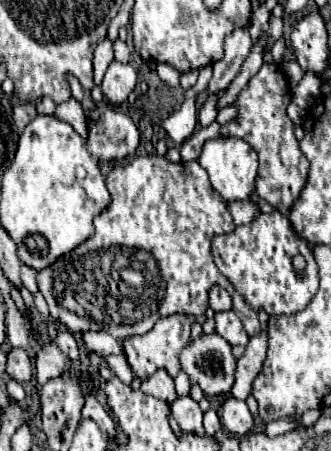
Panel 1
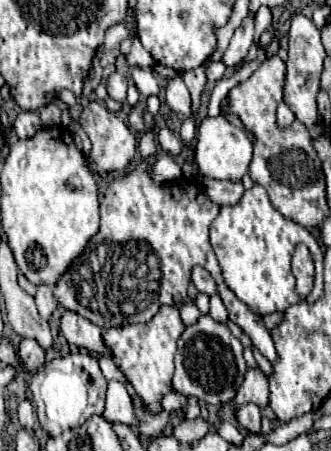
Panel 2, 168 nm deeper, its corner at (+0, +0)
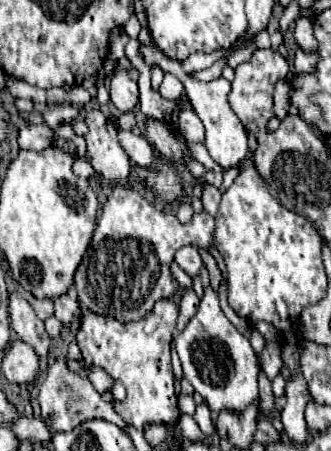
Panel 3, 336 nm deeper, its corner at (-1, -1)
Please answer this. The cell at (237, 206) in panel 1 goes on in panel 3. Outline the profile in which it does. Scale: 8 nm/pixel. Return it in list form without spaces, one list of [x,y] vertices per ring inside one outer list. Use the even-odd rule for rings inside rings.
[[[207,187],[203,189],[203,205],[205,205],[205,211],[209,215],[217,215],[217,209],[219,209],[219,201],[221,201],[221,191],[217,187]]]

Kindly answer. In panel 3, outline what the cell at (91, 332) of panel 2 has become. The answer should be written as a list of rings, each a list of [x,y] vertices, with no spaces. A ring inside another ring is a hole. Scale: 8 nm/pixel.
[[[72,285],[65,295],[55,299],[55,317],[63,325],[69,325],[71,321],[75,321],[79,317],[79,313],[81,313],[81,309],[79,309],[77,292]]]

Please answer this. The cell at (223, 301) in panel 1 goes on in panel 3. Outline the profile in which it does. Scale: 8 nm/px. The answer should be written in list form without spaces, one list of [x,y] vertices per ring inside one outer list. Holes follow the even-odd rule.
[[[189,245],[177,249],[175,261],[177,261],[179,267],[181,267],[183,271],[187,271],[189,275],[199,275],[199,267],[203,265],[203,261],[201,261],[201,257],[199,257],[199,251],[197,251],[195,247],[189,247]]]

